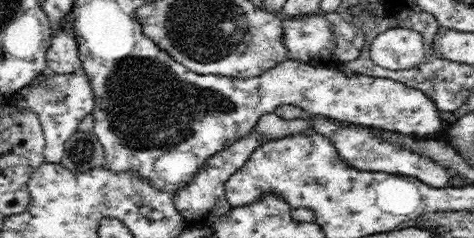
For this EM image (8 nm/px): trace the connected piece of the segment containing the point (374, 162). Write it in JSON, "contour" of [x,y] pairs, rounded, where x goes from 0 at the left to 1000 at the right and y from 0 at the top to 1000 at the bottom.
{"contour":[[[679,487],[660,504],[658,538],[677,571],[686,571],[703,597],[703,613],[711,622],[711,651],[719,655],[719,672],[749,697],[753,710],[878,744],[892,769],[918,790],[935,790],[947,777],[945,761],[951,761],[954,744],[947,731],[947,706],[922,689],[922,681],[897,651],[884,651],[884,643],[869,639],[854,618],[829,605],[829,597],[787,563],[783,538],[774,529],[753,521],[728,529],[715,504],[686,492],[681,500]]]}

